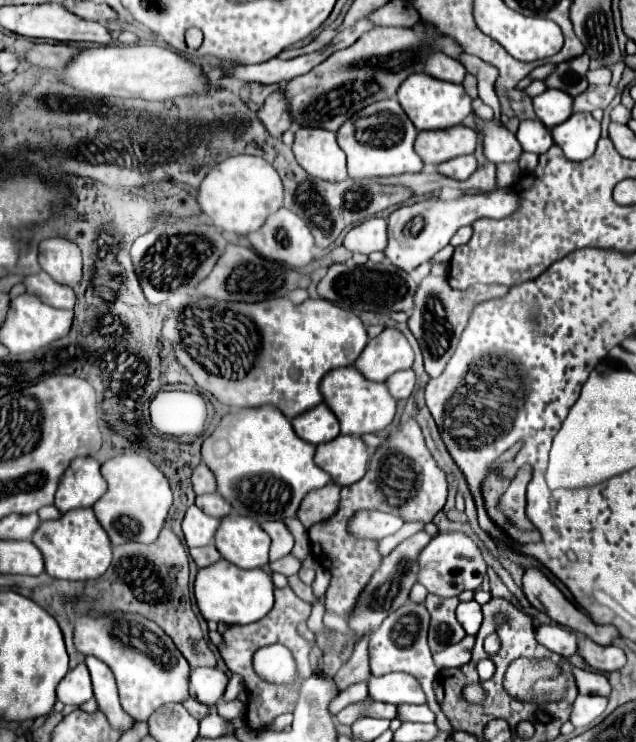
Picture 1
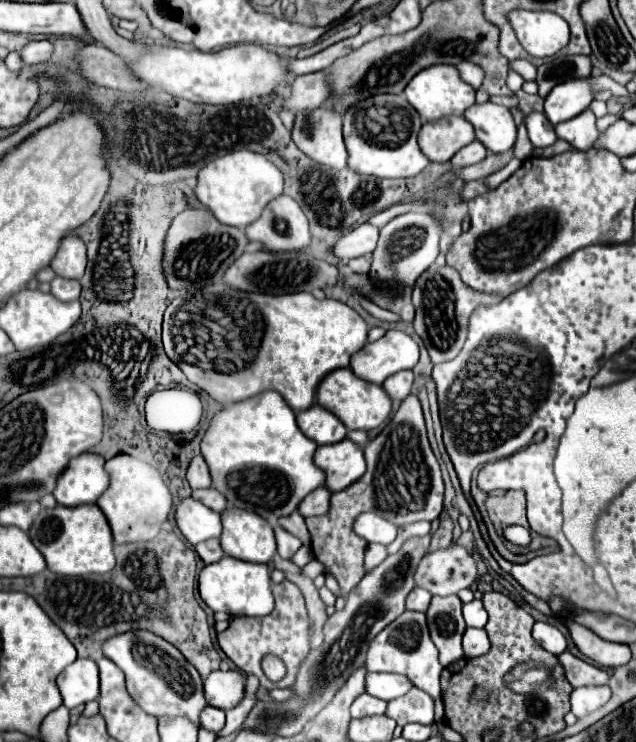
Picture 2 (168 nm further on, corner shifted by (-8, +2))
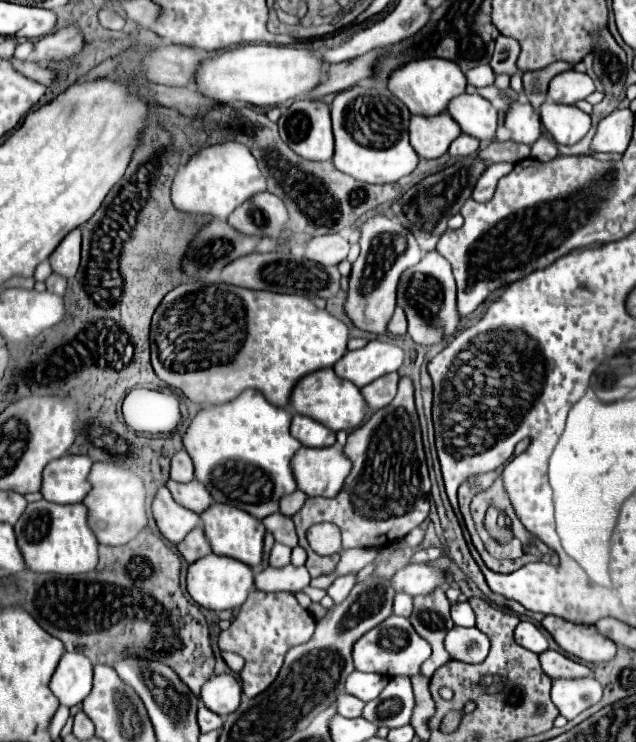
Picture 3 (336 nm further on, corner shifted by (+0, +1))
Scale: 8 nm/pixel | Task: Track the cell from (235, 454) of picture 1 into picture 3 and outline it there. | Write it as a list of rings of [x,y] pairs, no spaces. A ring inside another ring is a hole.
[[[244,390],[238,398],[220,406],[202,408],[192,418],[190,426],[186,428],[186,434],[182,434],[182,444],[186,446],[186,452],[190,454],[190,458],[194,460],[194,478],[208,488],[208,492],[216,502],[242,508],[252,516],[256,516],[258,520],[278,512],[280,496],[296,490],[296,480],[290,470],[290,460],[296,454],[296,450],[302,446],[288,432],[290,420],[292,420],[292,414],[288,410],[276,408],[256,390]]]

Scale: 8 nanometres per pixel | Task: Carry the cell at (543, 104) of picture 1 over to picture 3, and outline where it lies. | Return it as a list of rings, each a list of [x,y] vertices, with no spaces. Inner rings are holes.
[[[568,70],[558,74],[548,90],[548,100],[558,104],[576,104],[594,92],[594,82],[588,74]]]

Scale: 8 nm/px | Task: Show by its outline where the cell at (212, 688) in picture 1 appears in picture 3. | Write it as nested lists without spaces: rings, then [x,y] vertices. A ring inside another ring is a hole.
[[[220,674],[220,676],[212,676],[202,686],[200,698],[206,708],[210,708],[212,712],[224,718],[240,706],[240,696],[242,696],[242,688],[238,680],[230,674]]]

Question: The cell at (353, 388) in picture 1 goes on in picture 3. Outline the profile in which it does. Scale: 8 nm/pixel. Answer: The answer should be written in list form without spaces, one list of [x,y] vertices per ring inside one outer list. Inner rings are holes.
[[[322,368],[320,372],[310,372],[296,388],[292,388],[292,400],[290,406],[296,414],[314,418],[316,422],[322,422],[326,428],[338,432],[338,430],[354,430],[364,422],[364,410],[366,402],[360,394],[360,388],[356,388],[352,382],[342,380],[334,374],[332,368]]]

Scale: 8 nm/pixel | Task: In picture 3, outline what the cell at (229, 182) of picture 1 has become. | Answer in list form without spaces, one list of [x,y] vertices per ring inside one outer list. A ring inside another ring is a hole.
[[[222,142],[200,148],[200,152],[196,152],[180,172],[176,172],[172,182],[172,204],[176,210],[186,214],[206,214],[226,220],[236,206],[264,190],[266,180],[250,150],[240,142]]]

